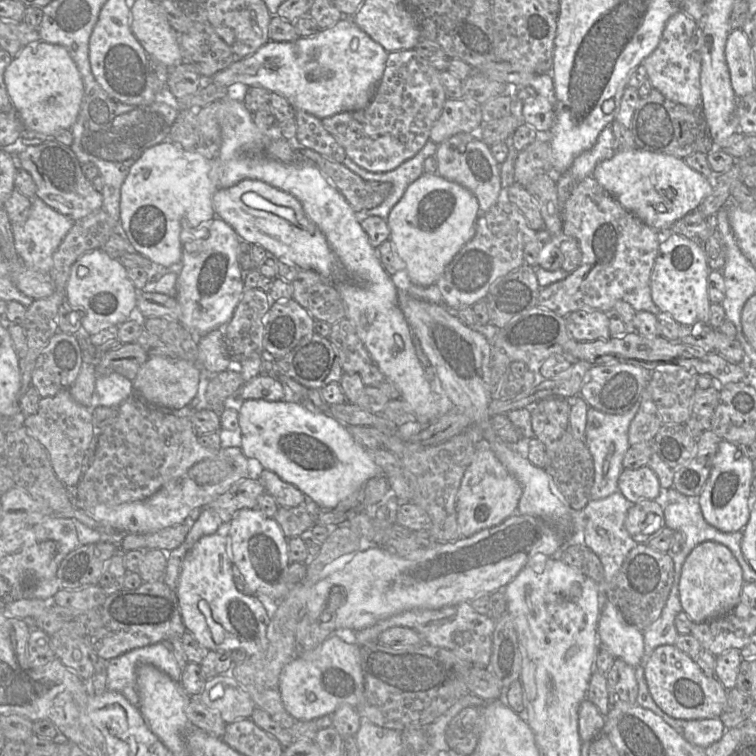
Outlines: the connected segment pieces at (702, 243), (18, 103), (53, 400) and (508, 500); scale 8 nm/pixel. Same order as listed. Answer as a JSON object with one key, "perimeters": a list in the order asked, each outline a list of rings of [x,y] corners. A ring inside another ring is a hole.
{"perimeters":[[[[698,209],[687,213],[677,220],[669,232],[683,235],[696,243],[703,250],[707,264],[711,270],[721,270],[723,268],[726,262],[726,249],[721,235],[718,229],[713,230],[707,225],[706,217],[704,217]]],[[[41,40],[26,45],[4,72],[7,93],[24,126],[44,135],[70,129],[79,115],[83,81],[75,62],[61,45]]],[[[69,390],[40,398],[34,414],[23,419],[22,426],[47,451],[57,479],[68,489],[74,489],[87,467],[87,451],[94,438],[91,409],[74,400]]],[[[485,443],[477,445],[457,494],[456,511],[460,537],[469,537],[483,529],[497,526],[517,513],[522,495],[521,484],[509,473],[494,452]]]]}

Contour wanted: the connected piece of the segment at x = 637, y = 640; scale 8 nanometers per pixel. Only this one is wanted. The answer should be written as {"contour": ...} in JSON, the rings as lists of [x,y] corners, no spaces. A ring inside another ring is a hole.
{"contour":[[[604,599],[599,616],[598,639],[615,659],[621,659],[632,667],[643,661],[643,630],[630,624],[620,610],[607,599]]]}

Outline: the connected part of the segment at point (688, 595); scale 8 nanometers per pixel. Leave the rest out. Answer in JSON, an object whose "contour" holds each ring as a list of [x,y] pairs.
{"contour":[[[715,541],[698,544],[681,569],[679,597],[682,610],[694,622],[702,622],[730,611],[739,601],[744,584],[742,568],[729,548]]]}

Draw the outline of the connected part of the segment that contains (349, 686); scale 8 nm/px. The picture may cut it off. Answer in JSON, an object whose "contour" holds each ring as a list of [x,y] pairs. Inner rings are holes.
{"contour":[[[329,636],[316,649],[296,657],[284,666],[279,677],[281,700],[296,721],[313,721],[332,715],[341,705],[356,706],[364,688],[359,647]]]}

